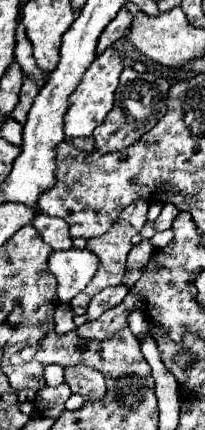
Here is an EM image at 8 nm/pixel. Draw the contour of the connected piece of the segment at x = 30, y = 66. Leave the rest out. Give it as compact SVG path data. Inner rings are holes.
M20 24L18 26L18 32L16 32L16 62L22 66L22 70L28 74L34 74L34 78L38 78L38 86L44 82L44 72L36 66L34 62L34 56L32 56L32 46L30 46L30 40L26 38L24 34L24 26Z

